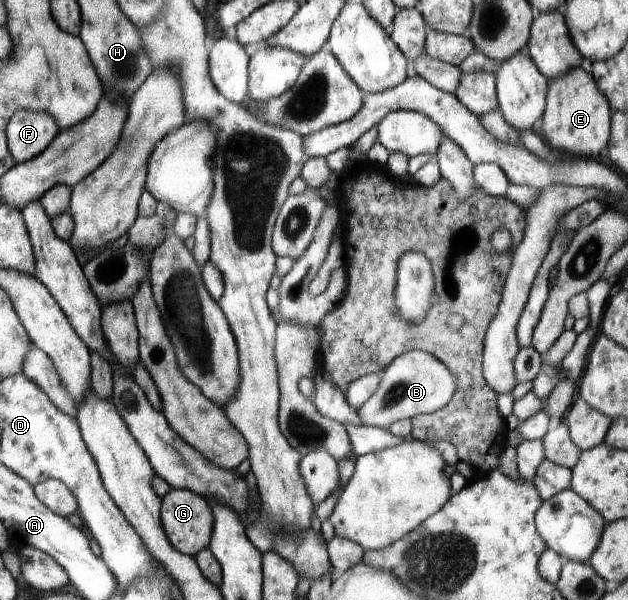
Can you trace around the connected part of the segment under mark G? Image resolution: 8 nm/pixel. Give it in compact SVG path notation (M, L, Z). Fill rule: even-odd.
M171 488L161 498L161 520L170 545L178 553L194 557L197 553L209 547L210 540L212 539L214 517L209 501L205 497L187 489Z

